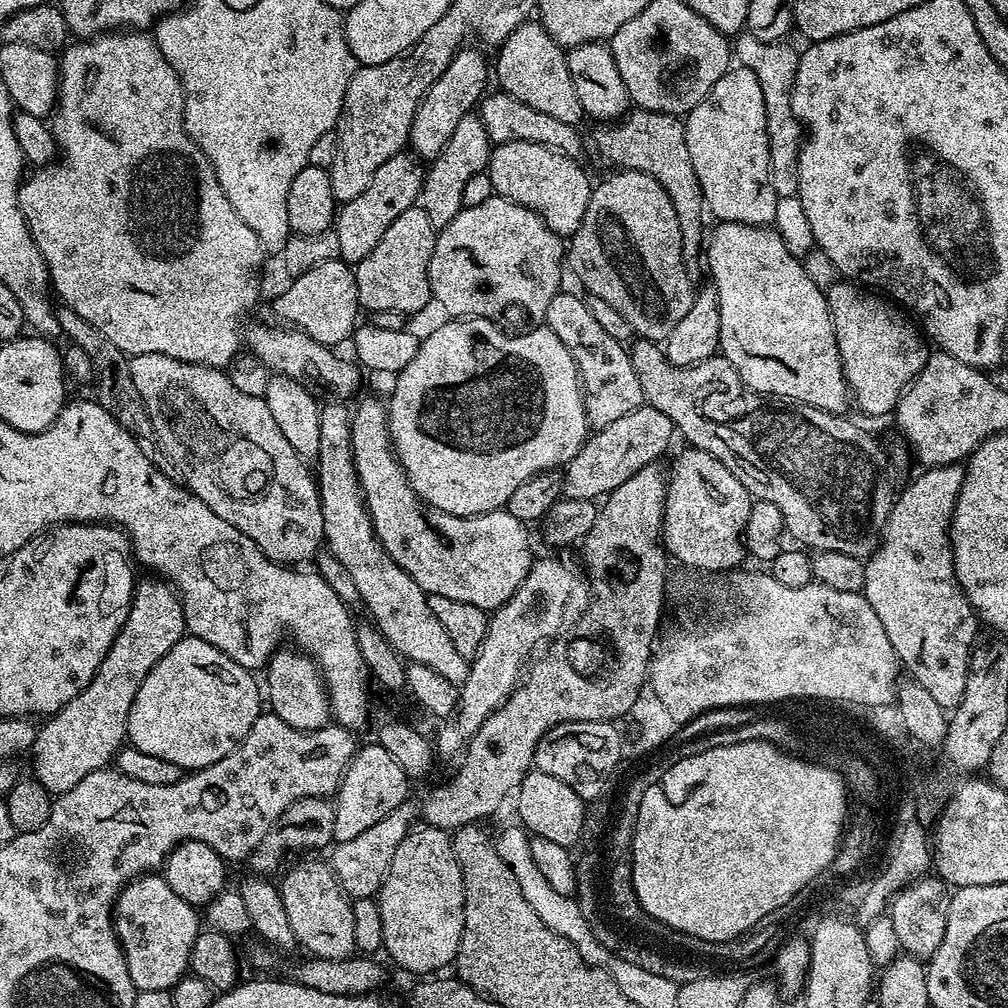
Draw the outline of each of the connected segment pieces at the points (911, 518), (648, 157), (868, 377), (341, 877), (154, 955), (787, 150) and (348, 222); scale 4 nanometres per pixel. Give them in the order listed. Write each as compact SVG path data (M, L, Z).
M943 464L937 468L924 468L921 476L916 476L904 489L899 489L898 495L893 499L892 509L886 518L884 535L880 538L880 544L876 548L873 556L864 560L864 587L862 595L868 599L870 606L874 606L874 614L878 614L878 619L882 621L882 626L886 626L886 638L890 638L890 646L894 646L894 654L897 661L902 665L903 671L913 680L917 680L922 686L922 690L927 690L934 697L934 702L946 710L954 710L958 702L962 702L962 690L966 690L966 674L968 673L968 660L972 656L972 649L977 643L976 624L978 617L970 606L966 594L961 590L960 583L956 581L956 571L954 570L954 554L952 553L952 514L956 505L956 495L958 490L962 490L964 481L965 465Z
M632 110L623 118L615 122L604 122L593 134L592 140L596 148L612 164L620 164L621 169L634 172L644 172L647 176L653 176L666 190L670 202L674 202L674 214L678 214L678 226L682 234L682 262L686 266L686 274L693 281L699 281L700 275L706 272L706 228L704 232L704 216L706 217L706 205L702 186L698 182L698 174L694 174L694 162L690 162L690 150L686 150L686 130L681 117L671 116L665 112L646 112Z
M838 280L826 290L828 309L838 342L839 356L843 362L844 377L854 402L870 416L888 415L895 409L901 394L921 372L928 361L930 348L919 327L899 308L885 297L860 287L855 283Z
M415 803L399 804L397 808L390 810L390 814L386 814L386 818L382 818L382 822L374 822L374 826L370 826L370 830L358 834L358 838L336 844L331 849L331 852L333 851L332 857L330 857L332 870L336 874L336 879L339 880L341 888L348 893L349 897L375 897L379 893L386 874L390 870L390 862L394 862L394 853L408 837L410 831L408 820L415 821L417 816L418 808Z
M145 874L125 884L114 905L114 923L130 970L130 982L137 992L169 991L189 971L191 951L202 931L202 916L190 902L170 890L163 875Z
M740 34L734 40L734 56L739 67L754 70L758 86L762 86L762 99L766 102L766 134L770 142L770 182L777 197L795 196L799 193L798 158L802 143L802 125L794 114L792 105L792 83L798 70L800 52L792 49L788 42L775 40L762 42L747 34Z
M405 150L394 154L387 162L382 162L378 170L374 170L374 178L370 178L370 186L358 194L350 202L346 202L337 211L334 221L336 232L336 248L339 259L354 266L378 246L382 234L394 223L394 218L405 210L410 210L420 199L420 191L424 185L425 169L421 161L411 151Z

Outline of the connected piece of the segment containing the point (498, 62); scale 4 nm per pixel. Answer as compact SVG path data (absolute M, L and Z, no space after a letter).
M525 22L499 45L500 52L494 56L494 80L506 94L558 118L558 122L570 122L579 125L585 119L582 102L578 102L578 93L574 91L574 82L570 82L570 70L565 49L561 48L554 38L539 22Z

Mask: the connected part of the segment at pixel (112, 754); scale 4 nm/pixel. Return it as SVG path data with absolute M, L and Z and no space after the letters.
M163 578L151 579L144 580L141 584L139 581L126 622L114 638L106 658L102 658L102 666L98 666L86 690L70 698L70 702L66 702L62 710L53 712L36 729L36 741L30 753L31 775L38 782L42 782L42 786L46 786L50 793L59 794L66 790L74 790L74 786L78 786L78 782L82 782L86 774L94 774L94 770L109 767L115 761L117 752L126 744L130 706L134 706L134 698L138 694L138 686L142 686L142 678L146 678L146 674L150 674L150 670L154 670L158 661L186 634L184 607L180 605L176 589Z

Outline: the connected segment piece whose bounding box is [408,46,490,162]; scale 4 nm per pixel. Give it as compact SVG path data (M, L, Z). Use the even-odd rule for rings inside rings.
M465 46L454 54L450 66L442 70L442 78L434 82L426 90L426 94L420 99L418 110L412 119L408 144L411 151L415 153L421 161L431 162L434 157L450 142L458 122L469 115L479 105L485 95L488 80L490 84L490 60L479 52L479 47Z

